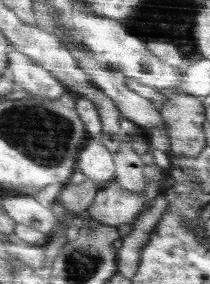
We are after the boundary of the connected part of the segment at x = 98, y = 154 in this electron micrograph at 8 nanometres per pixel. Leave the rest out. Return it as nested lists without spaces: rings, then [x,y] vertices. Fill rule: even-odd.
[[[92,138],[79,155],[78,168],[88,179],[105,187],[116,178],[116,168],[111,152]]]

